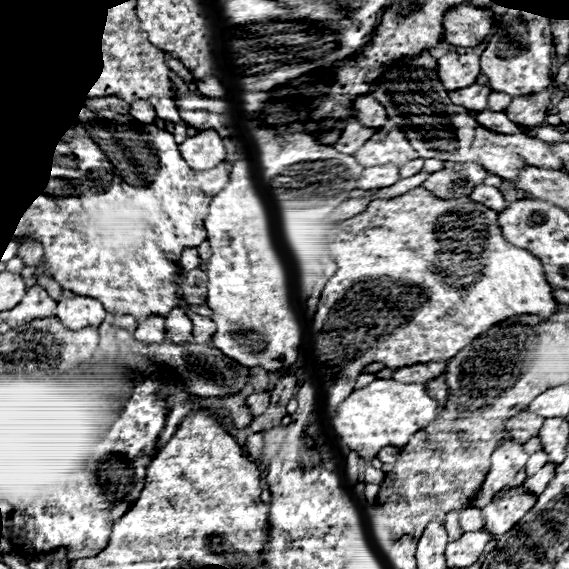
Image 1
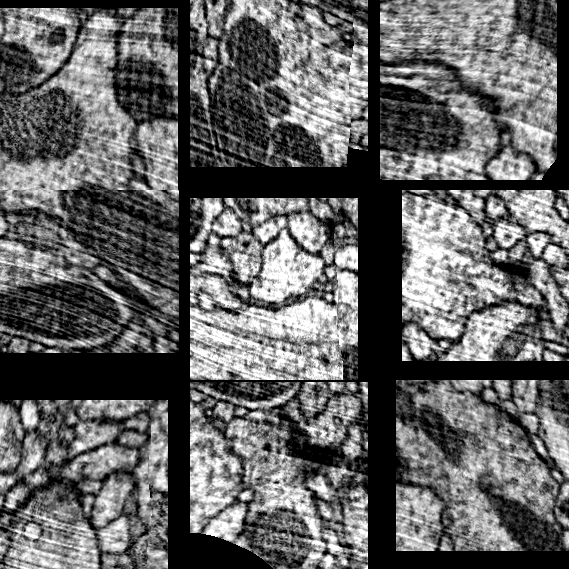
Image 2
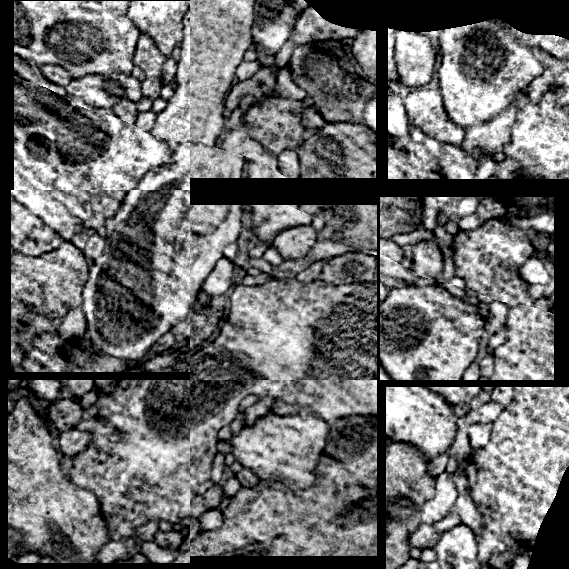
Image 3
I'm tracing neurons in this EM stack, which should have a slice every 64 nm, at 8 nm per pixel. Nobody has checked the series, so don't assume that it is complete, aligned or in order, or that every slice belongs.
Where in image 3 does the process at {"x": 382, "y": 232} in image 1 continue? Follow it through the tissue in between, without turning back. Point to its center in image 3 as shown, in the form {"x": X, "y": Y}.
{"x": 288, "y": 354}

